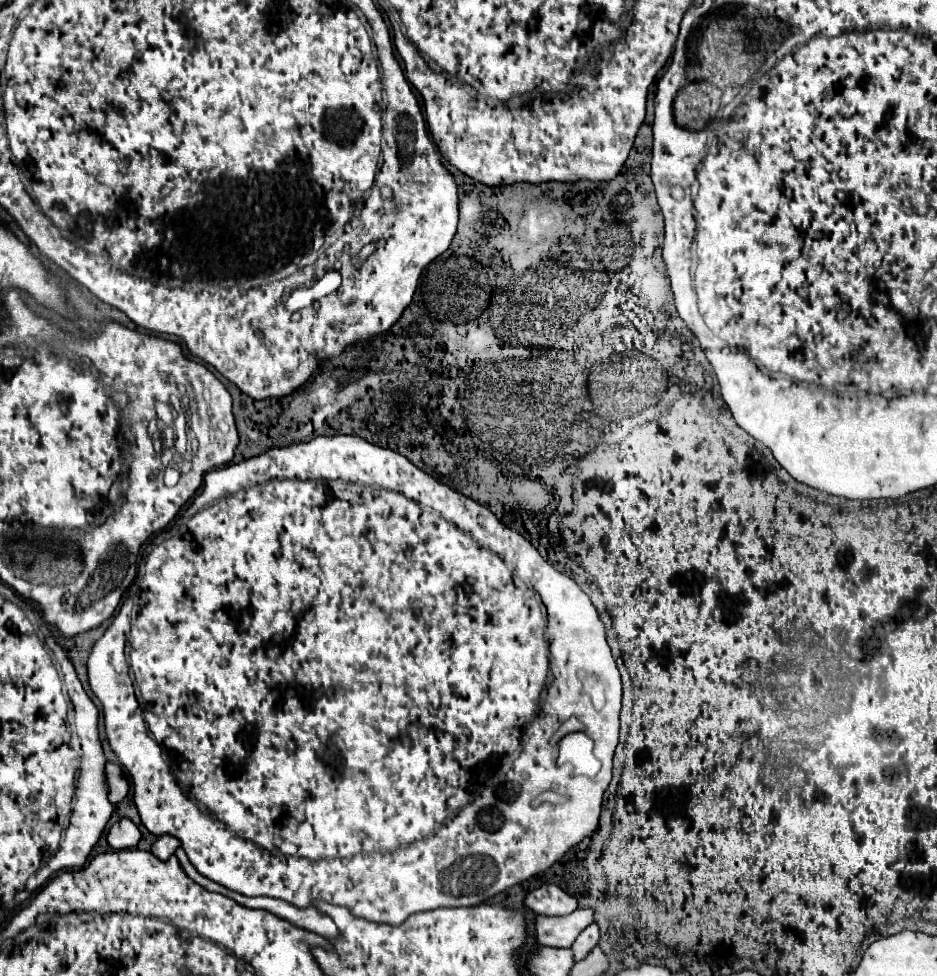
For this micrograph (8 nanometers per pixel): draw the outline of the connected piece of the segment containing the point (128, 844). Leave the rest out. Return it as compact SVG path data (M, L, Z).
M120 818L116 824L110 826L108 832L108 844L112 850L126 850L134 848L140 840L140 830L130 818Z

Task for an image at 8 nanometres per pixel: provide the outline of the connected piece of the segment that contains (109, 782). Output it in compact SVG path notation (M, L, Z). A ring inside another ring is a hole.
M112 762L106 764L106 786L108 786L108 800L112 804L118 804L122 798L126 798L130 784L124 770L118 764Z

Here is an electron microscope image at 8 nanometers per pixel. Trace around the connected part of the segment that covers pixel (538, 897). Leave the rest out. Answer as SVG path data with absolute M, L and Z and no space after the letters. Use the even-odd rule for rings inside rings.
M544 884L536 890L532 890L524 898L524 906L532 910L534 914L546 914L546 916L564 916L578 908L578 902L574 896L566 894L556 884Z

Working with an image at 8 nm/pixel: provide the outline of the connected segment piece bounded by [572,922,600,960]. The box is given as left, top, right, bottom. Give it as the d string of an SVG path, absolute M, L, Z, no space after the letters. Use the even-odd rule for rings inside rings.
M592 922L588 928L584 928L584 932L580 932L580 936L576 938L576 942L572 944L572 952L574 952L574 960L582 960L596 944L598 944L600 932L598 932L598 924Z

